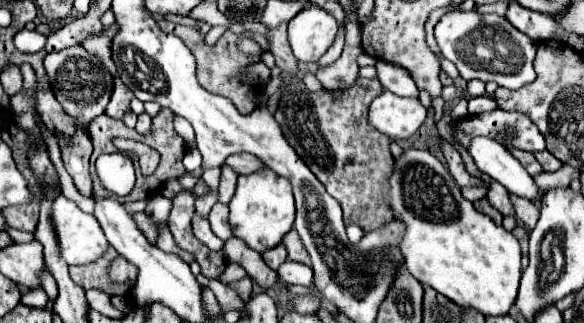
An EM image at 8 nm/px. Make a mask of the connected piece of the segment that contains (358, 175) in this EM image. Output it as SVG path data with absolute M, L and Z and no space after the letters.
M287 24L271 30L269 42L285 82L285 88L281 88L279 106L275 110L275 120L281 126L285 140L311 168L325 190L341 204L345 224L357 224L363 232L383 228L387 222L391 222L391 216L389 208L385 208L385 200L381 200L381 196L385 196L385 188L381 188L381 184L393 170L393 156L389 158L389 138L375 128L369 128L367 122L369 104L377 94L383 92L383 86L379 80L359 78L351 88L341 90L339 96L333 96L329 90L321 90L321 94L295 92L301 88L301 80L297 78L297 60L287 42Z

